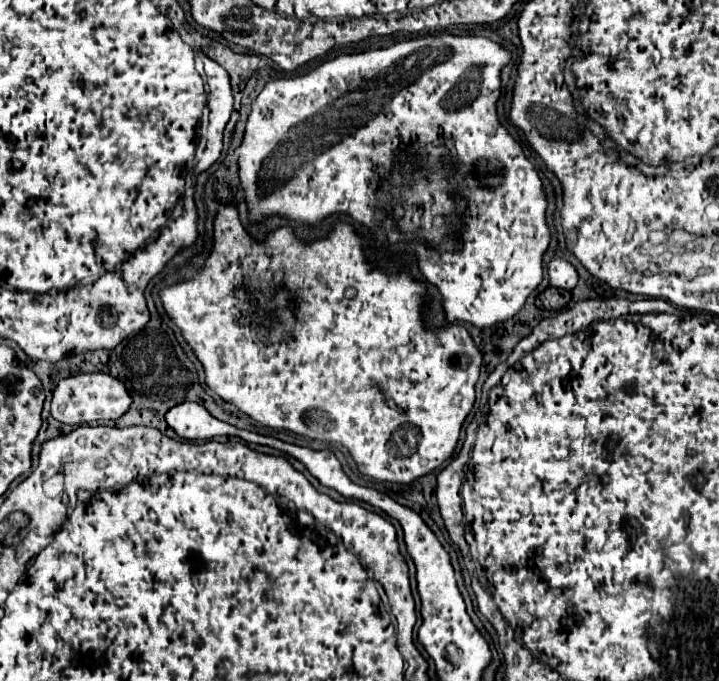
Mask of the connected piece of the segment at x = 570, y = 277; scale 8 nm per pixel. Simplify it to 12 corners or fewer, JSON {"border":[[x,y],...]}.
{"border":[[565,259],[547,265],[549,283],[571,291],[577,285],[577,271]]}

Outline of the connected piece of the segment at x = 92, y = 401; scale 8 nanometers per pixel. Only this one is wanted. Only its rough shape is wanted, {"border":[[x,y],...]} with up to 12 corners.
{"border":[[105,373],[61,379],[51,415],[67,425],[119,419],[131,397]]}

